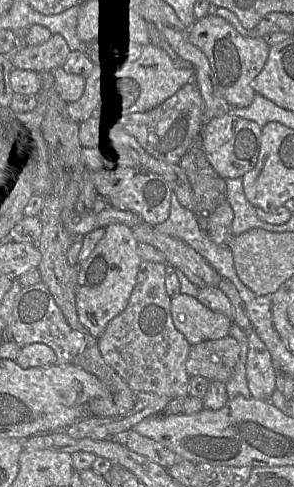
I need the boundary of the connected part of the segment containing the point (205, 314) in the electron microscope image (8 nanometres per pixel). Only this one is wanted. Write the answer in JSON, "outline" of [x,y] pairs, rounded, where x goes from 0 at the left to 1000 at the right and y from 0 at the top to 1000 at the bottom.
{"outline":[[[612,602],[582,612],[578,626],[592,669],[650,710],[779,690],[793,659],[694,628],[667,610]]]}

